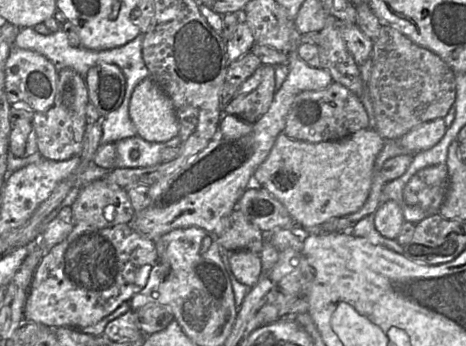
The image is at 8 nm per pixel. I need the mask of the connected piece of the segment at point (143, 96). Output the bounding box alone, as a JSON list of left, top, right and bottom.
[129,77,179,142]

